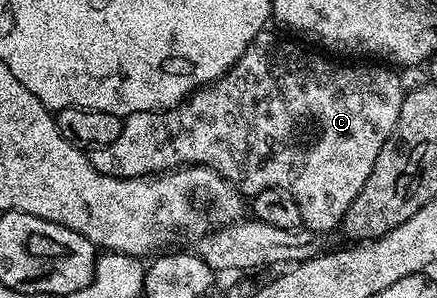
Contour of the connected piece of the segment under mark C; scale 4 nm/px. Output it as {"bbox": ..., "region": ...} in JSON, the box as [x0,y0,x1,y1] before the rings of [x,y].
{"bbox":[90,30,406,234],"region":[[[265,30],[255,36],[225,76],[196,89],[175,108],[123,117],[122,134],[110,146],[91,149],[90,159],[107,176],[145,178],[185,166],[209,164],[241,194],[271,188],[288,193],[298,202],[303,227],[327,234],[341,223],[347,208],[366,184],[402,107],[406,91],[399,84],[399,75],[391,67],[376,67],[380,68],[335,64]]]}

